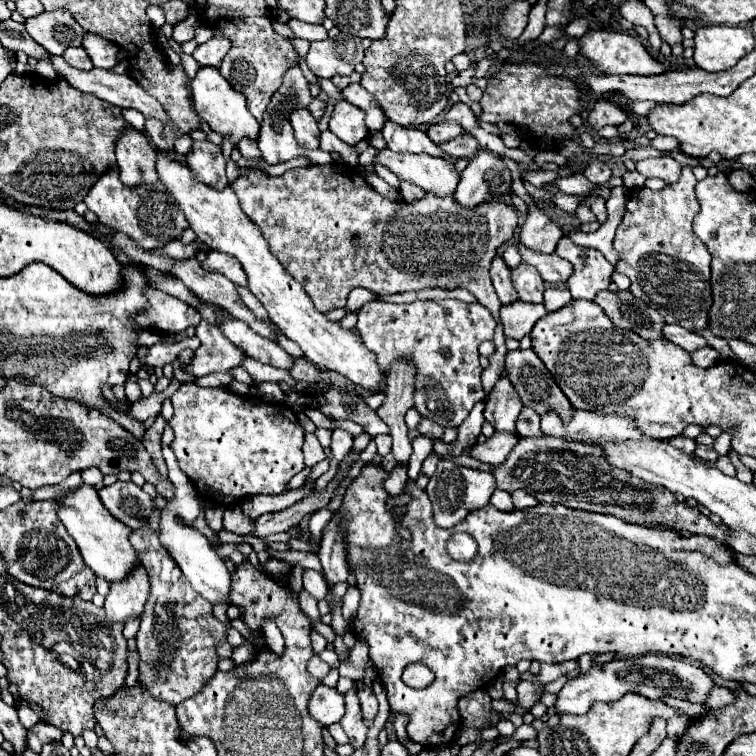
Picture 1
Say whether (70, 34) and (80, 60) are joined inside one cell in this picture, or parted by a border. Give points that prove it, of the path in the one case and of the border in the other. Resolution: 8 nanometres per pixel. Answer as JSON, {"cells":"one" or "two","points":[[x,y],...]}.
{"cells":"two","points":[[62,55],[68,48],[83,47]]}

